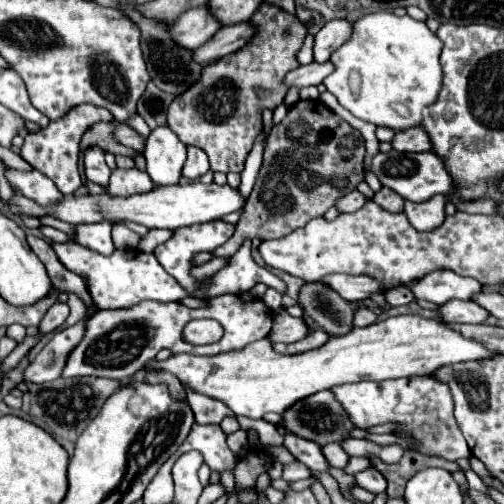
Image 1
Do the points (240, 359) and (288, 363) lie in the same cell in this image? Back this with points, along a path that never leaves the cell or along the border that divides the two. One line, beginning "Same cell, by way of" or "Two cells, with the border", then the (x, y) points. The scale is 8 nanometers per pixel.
Same cell, by way of (253, 359)

